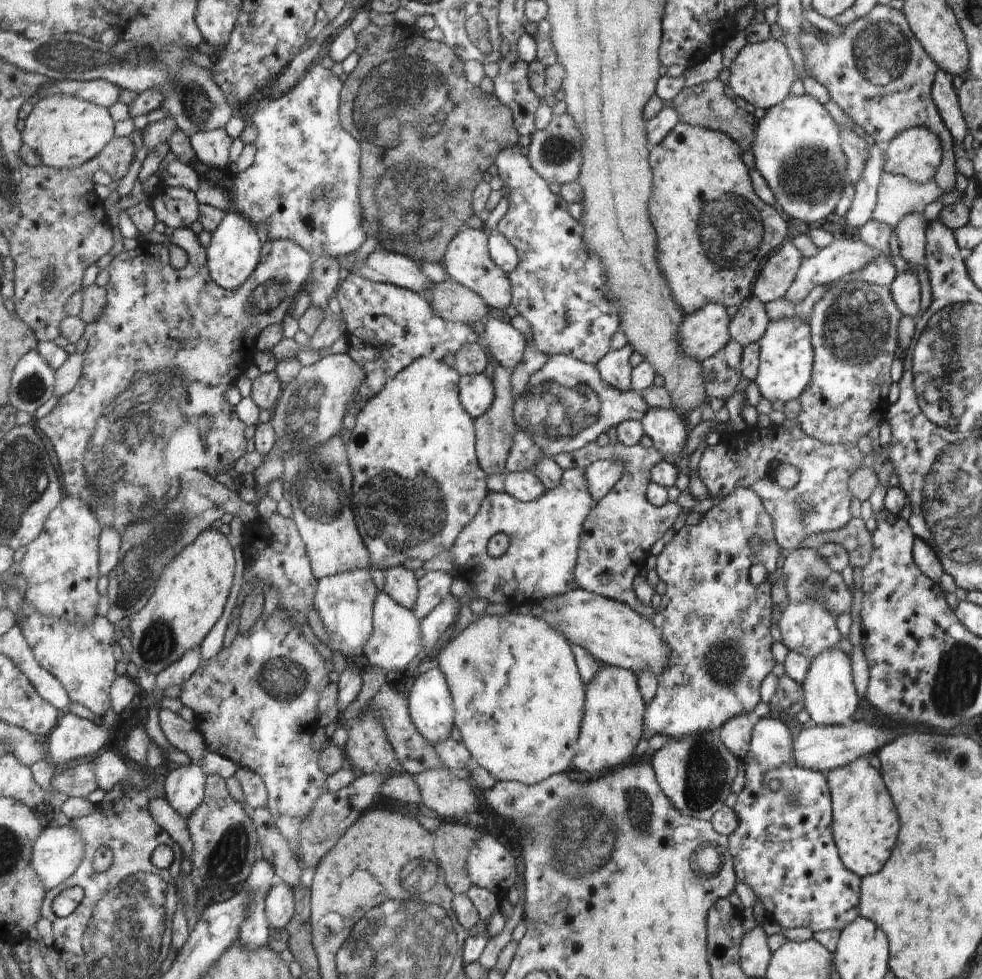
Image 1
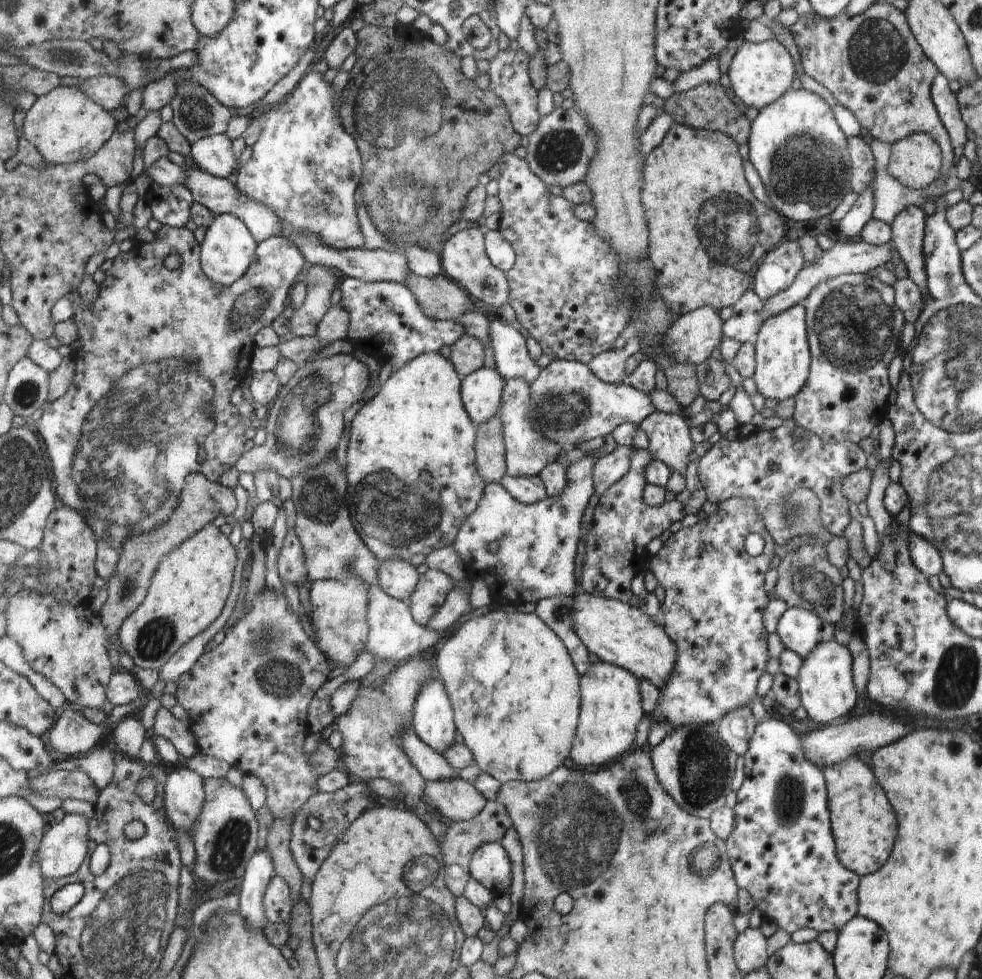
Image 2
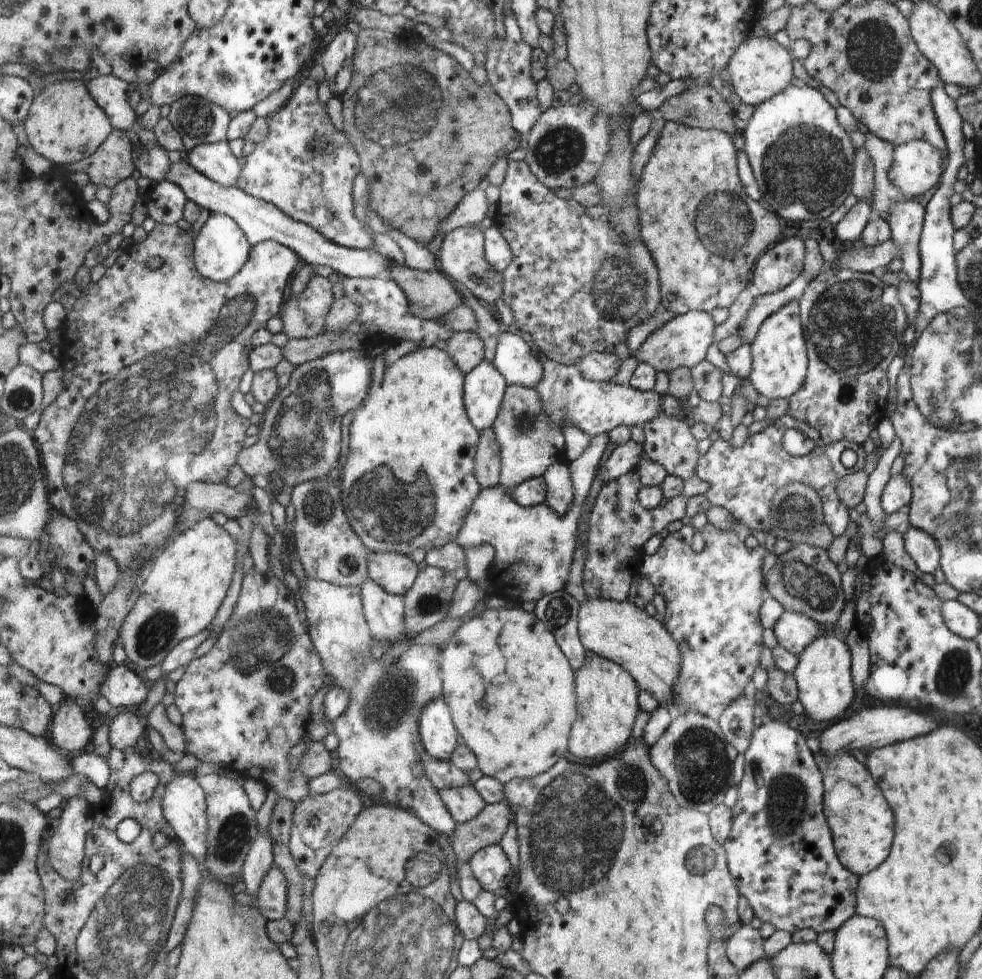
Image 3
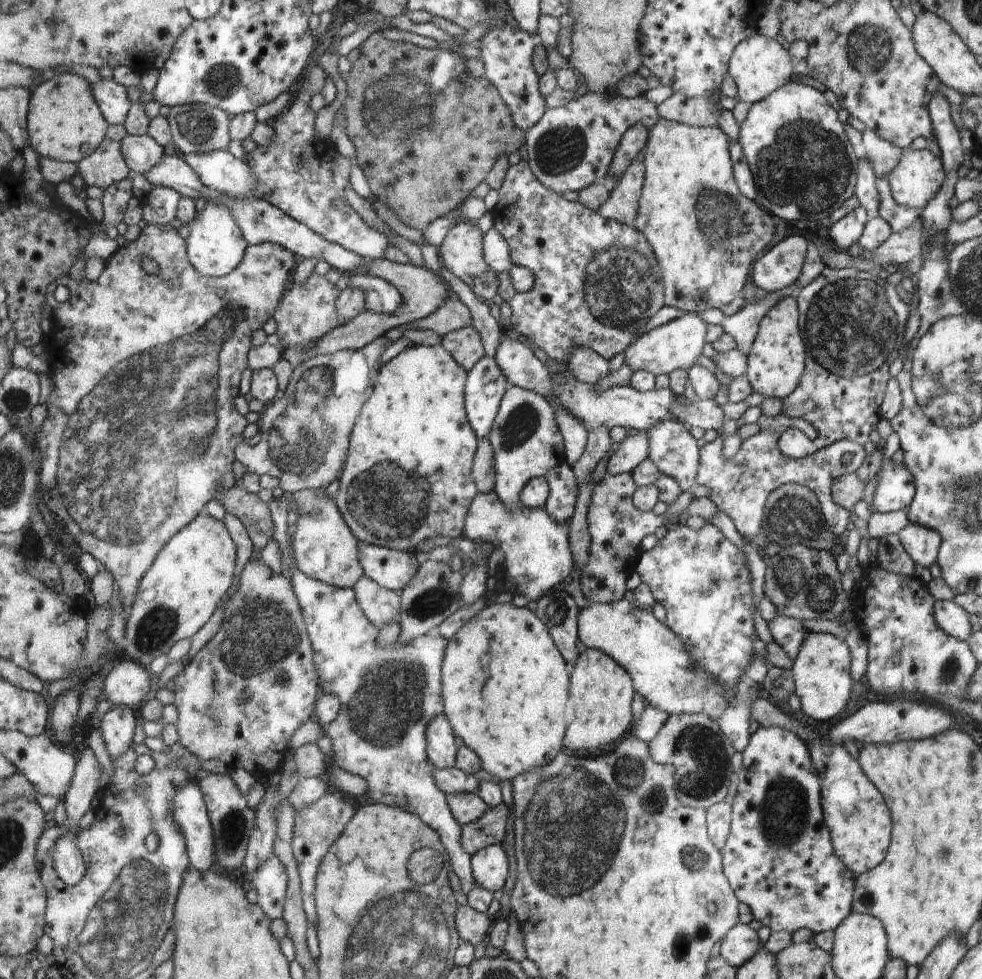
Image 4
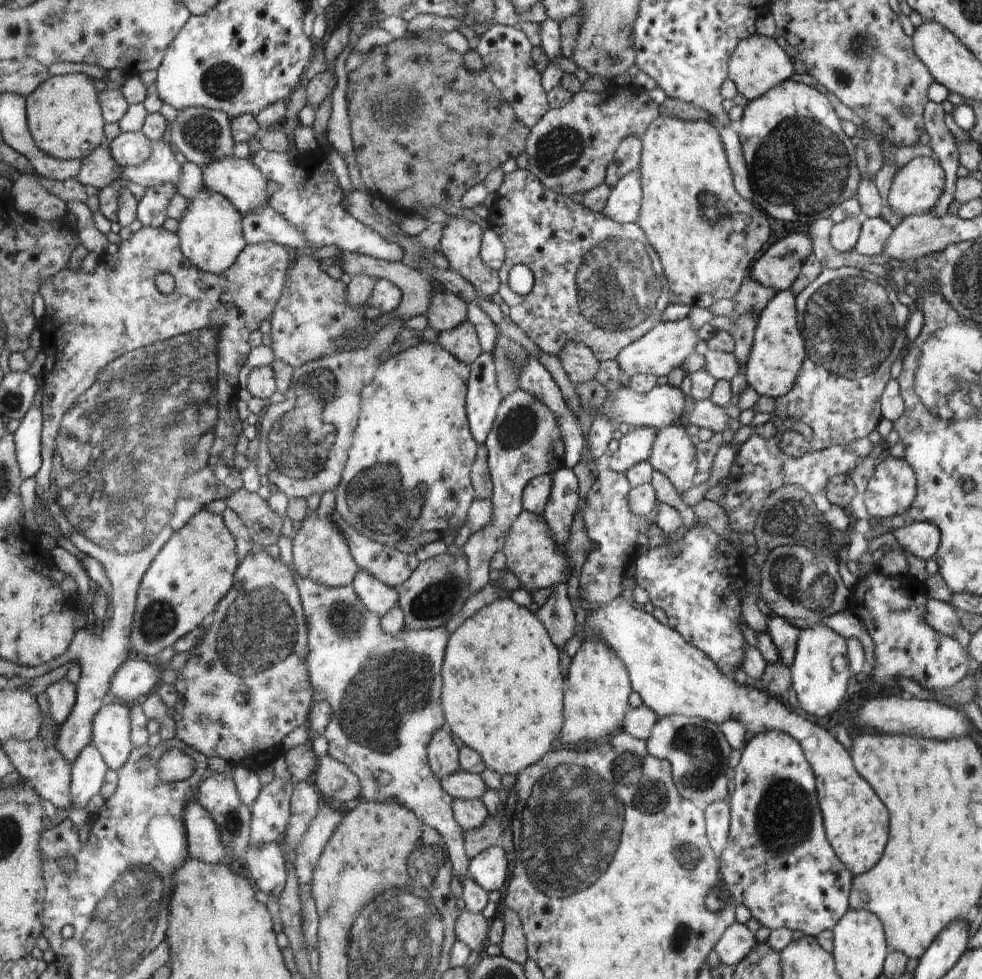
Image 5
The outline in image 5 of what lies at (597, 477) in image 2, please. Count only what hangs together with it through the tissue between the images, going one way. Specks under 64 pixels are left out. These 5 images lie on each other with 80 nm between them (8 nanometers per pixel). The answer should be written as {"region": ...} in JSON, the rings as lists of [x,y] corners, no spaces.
{"region":[[[635,427],[621,435],[618,449],[612,453],[610,466],[616,472],[625,473],[642,461],[651,458],[658,430],[650,427]]]}

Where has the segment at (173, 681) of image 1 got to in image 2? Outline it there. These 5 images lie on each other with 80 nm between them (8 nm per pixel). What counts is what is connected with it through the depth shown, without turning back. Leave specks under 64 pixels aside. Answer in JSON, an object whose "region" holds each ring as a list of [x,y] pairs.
{"region":[[[238,584],[236,588],[232,588],[232,600],[228,600],[228,606],[224,608],[222,616],[206,631],[196,636],[195,639],[190,640],[187,645],[184,645],[167,663],[166,666],[160,671],[160,677],[165,682],[170,680],[177,682],[179,678],[184,676],[184,673],[190,672],[190,669],[197,663],[197,660],[202,658],[206,652],[208,642],[212,639],[225,625],[230,618],[233,608],[238,599],[241,586]]]}

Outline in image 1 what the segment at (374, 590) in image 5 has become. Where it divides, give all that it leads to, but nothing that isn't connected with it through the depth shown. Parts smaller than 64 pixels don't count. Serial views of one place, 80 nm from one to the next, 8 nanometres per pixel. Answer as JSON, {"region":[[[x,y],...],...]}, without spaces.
{"region":[[[378,590],[373,610],[373,631],[361,654],[368,658],[372,666],[380,666],[388,672],[403,672],[408,669],[407,664],[410,661],[415,661],[422,648],[420,621],[411,609],[392,600],[383,590]]]}

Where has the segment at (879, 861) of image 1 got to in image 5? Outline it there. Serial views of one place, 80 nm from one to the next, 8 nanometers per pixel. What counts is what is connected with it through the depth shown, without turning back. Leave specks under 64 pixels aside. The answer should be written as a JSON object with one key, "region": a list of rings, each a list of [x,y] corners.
{"region":[[[624,596],[589,612],[579,636],[581,639],[604,639],[611,645],[631,672],[632,688],[640,694],[642,702],[660,717],[698,717],[718,726],[734,719],[755,735],[775,730],[796,736],[814,771],[825,831],[836,856],[846,868],[852,868],[853,876],[867,873],[882,858],[888,842],[888,810],[872,786],[862,780],[846,748],[822,726],[802,718],[798,712],[778,702],[778,698],[770,698],[766,690],[758,688],[758,684],[741,685],[732,676],[721,673],[711,657],[692,645],[671,625],[666,626],[652,613],[634,608]]]}

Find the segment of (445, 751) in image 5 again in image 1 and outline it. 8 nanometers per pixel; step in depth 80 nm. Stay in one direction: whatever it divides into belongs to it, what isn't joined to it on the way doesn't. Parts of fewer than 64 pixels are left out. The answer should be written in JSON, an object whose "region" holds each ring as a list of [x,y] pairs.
{"region":[[[433,668],[420,674],[412,684],[407,696],[407,707],[410,709],[410,718],[414,721],[418,732],[433,745],[450,738],[454,726],[455,706],[452,706],[452,696],[449,684],[440,668]]]}

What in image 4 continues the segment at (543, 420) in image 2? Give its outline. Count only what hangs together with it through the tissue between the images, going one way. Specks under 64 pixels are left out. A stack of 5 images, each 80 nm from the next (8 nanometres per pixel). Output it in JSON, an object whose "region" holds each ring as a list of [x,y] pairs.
{"region":[[[537,351],[537,354],[544,362],[552,381],[551,394],[547,396],[548,401],[554,407],[560,405],[574,413],[584,425],[591,426],[600,422],[600,420],[596,420],[596,415],[598,415],[604,416],[604,420],[607,420],[610,428],[614,426],[630,427],[636,428],[640,432],[647,432],[660,423],[673,418],[670,405],[676,400],[677,396],[669,388],[638,392],[628,384],[621,387],[612,387],[605,391],[596,391],[592,385],[578,382],[571,371],[567,369],[566,364],[552,366],[546,353]]]}

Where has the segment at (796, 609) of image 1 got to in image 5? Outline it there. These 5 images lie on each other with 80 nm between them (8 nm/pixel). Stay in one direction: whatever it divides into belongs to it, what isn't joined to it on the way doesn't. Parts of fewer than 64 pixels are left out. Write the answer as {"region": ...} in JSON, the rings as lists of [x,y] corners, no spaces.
{"region":[[[772,614],[767,619],[766,632],[776,645],[779,660],[789,667],[795,660],[800,629],[788,623],[784,617]]]}

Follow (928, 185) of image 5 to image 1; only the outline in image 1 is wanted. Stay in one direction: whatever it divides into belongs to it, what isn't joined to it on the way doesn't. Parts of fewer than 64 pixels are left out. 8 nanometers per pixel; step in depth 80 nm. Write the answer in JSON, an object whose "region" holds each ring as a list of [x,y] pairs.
{"region":[[[912,127],[885,144],[883,170],[926,184],[942,164],[942,141],[926,127]]]}

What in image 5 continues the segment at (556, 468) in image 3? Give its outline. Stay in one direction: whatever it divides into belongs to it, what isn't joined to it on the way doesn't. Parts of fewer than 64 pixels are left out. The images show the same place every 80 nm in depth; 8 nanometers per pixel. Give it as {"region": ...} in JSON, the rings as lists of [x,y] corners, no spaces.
{"region":[[[566,465],[549,475],[554,486],[550,502],[542,515],[554,533],[555,540],[562,547],[562,552],[566,554],[564,546],[569,541],[574,515],[579,508],[579,482],[573,469],[569,469]]]}

